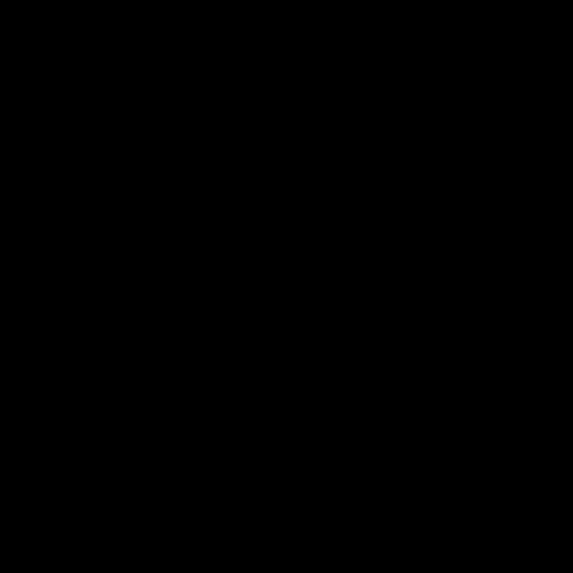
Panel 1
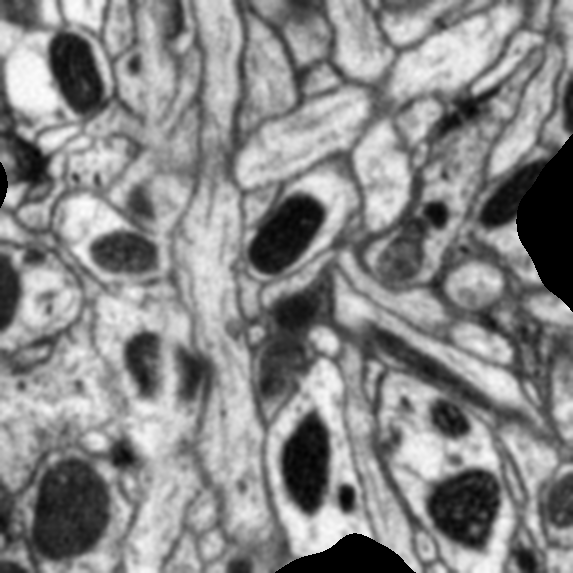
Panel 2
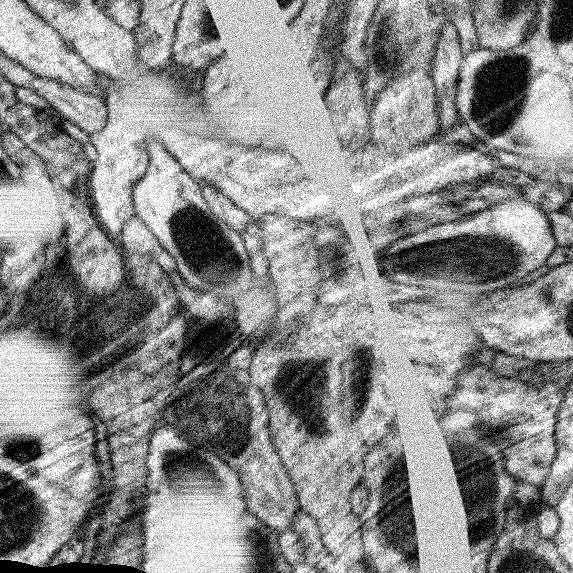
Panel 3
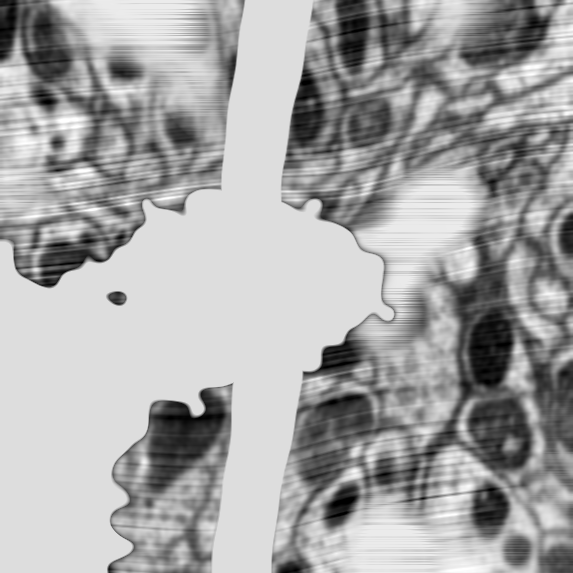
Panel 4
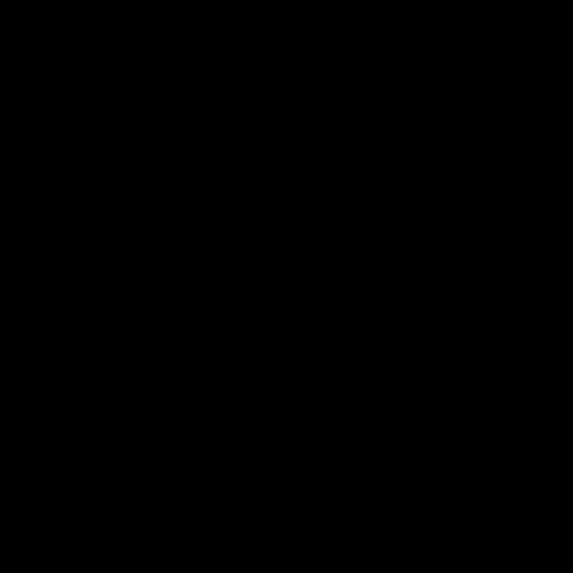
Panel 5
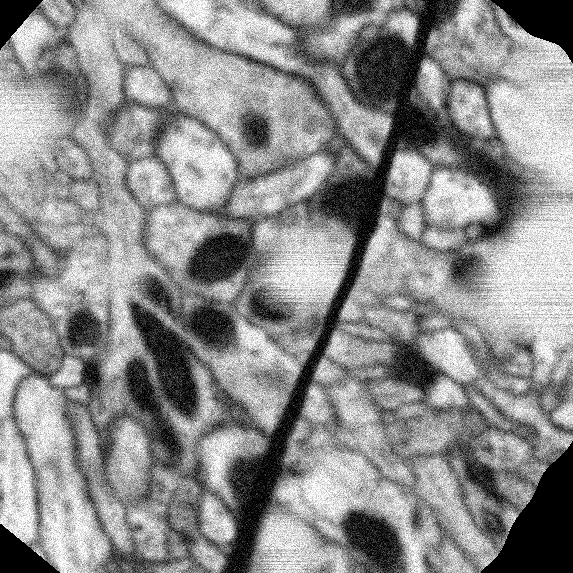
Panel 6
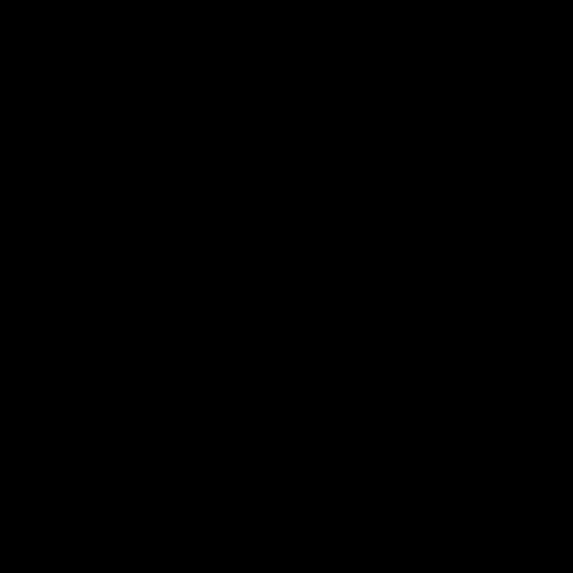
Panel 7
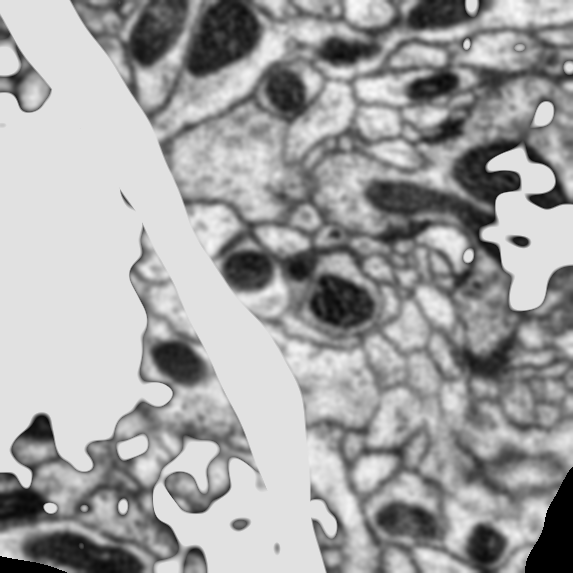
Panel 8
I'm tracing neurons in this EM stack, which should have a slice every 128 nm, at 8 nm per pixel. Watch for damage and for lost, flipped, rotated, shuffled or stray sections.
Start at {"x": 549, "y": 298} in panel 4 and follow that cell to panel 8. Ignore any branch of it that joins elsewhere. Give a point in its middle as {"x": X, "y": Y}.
{"x": 415, "y": 54}

